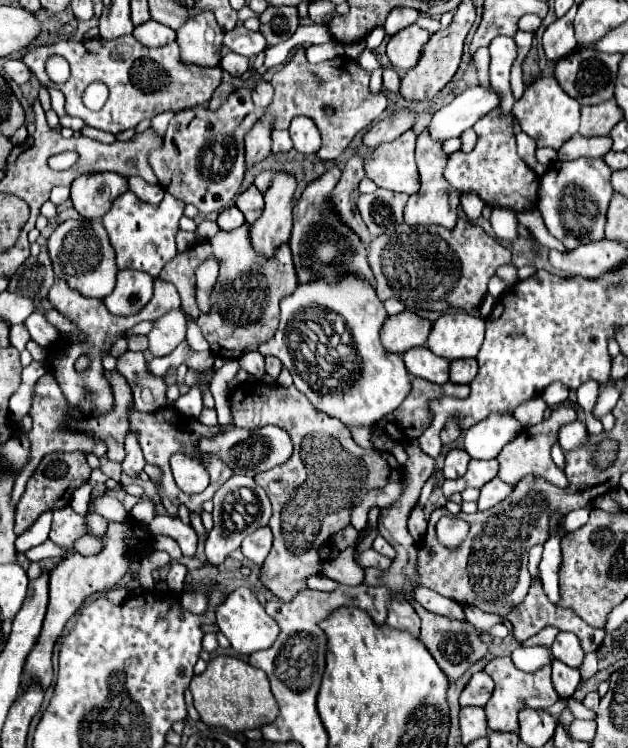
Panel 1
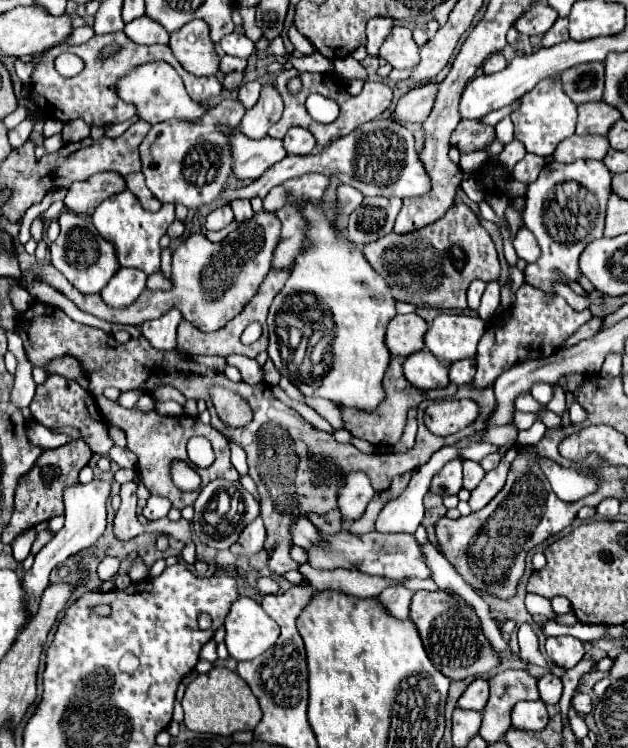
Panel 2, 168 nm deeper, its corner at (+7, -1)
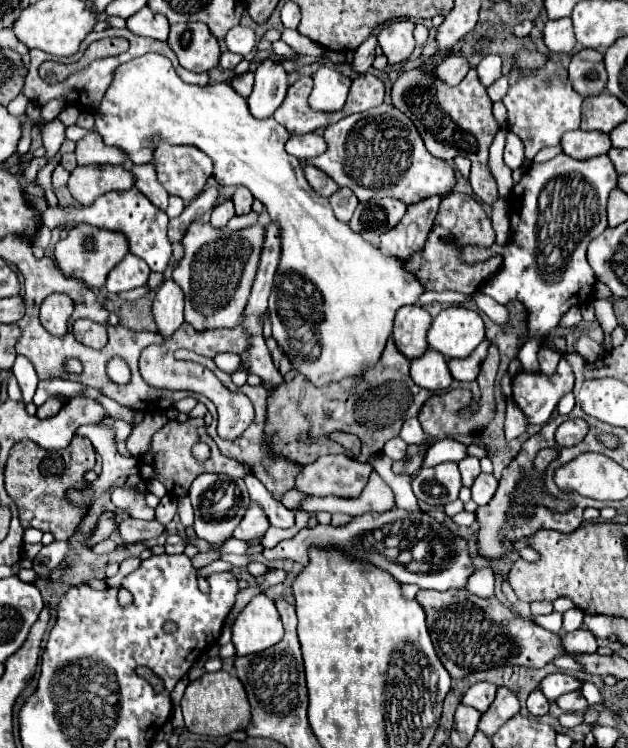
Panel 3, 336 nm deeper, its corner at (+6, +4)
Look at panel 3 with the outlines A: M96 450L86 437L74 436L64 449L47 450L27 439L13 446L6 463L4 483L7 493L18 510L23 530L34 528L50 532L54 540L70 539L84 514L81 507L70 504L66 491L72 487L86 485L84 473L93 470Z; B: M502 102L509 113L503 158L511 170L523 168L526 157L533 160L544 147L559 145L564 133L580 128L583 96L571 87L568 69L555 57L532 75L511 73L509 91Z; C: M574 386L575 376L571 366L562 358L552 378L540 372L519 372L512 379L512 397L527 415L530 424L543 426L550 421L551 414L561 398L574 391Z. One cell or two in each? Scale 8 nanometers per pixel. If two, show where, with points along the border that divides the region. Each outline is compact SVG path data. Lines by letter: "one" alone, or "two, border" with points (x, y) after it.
A: one
B: two, border (507, 130), (510, 130), (522, 142), (525, 157)
C: one

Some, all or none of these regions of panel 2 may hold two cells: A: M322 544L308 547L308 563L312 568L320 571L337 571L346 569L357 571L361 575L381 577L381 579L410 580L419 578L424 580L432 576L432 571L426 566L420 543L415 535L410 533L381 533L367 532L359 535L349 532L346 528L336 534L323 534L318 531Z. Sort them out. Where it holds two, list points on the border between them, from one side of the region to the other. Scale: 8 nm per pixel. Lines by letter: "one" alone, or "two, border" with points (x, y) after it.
A: one

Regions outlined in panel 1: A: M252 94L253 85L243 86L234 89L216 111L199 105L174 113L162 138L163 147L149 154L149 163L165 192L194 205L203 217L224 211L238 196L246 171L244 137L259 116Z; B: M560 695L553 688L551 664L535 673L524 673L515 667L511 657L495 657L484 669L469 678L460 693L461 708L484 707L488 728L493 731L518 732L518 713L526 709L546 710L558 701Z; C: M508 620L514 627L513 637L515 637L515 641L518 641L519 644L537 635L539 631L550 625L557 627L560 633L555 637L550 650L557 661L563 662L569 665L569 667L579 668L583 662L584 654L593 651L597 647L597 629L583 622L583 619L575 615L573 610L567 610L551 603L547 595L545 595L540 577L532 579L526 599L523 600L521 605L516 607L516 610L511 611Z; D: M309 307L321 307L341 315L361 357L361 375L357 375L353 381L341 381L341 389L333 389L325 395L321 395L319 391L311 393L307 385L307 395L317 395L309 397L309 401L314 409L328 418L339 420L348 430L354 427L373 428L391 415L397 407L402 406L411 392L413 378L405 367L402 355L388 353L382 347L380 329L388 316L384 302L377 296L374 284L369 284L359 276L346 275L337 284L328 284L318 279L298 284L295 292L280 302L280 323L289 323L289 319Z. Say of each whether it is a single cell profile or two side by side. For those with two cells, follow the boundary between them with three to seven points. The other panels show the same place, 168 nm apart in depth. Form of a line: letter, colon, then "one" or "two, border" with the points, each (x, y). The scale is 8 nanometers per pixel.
A: one
B: two, border (482, 671), (493, 682), (492, 692), (484, 706)
C: two, border (560, 632), (570, 631), (573, 633), (579, 641), (580, 649), (584, 653)
D: one

